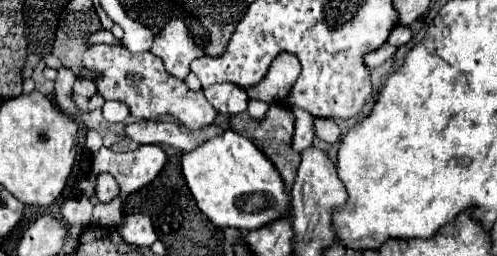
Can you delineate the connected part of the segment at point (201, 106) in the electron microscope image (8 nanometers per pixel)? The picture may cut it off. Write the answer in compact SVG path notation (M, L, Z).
M94 44L90 46L84 56L82 64L86 70L96 74L96 90L104 100L120 100L128 106L130 114L138 120L156 120L158 116L172 116L180 124L184 124L190 130L208 126L216 118L216 110L210 106L210 102L204 98L202 90L194 92L190 90L182 80L170 76L158 56L152 52L132 54L122 44L110 46L110 44Z

